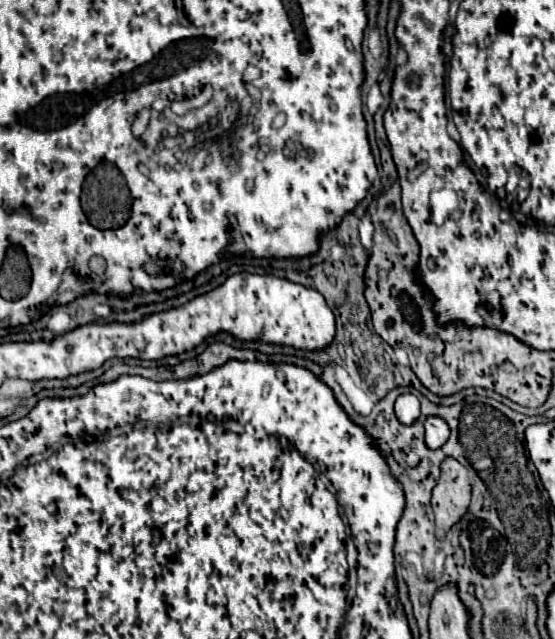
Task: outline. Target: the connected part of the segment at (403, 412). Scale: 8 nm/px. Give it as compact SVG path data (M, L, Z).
M401 394L394 403L394 410L403 424L413 424L421 414L419 400L413 394Z

